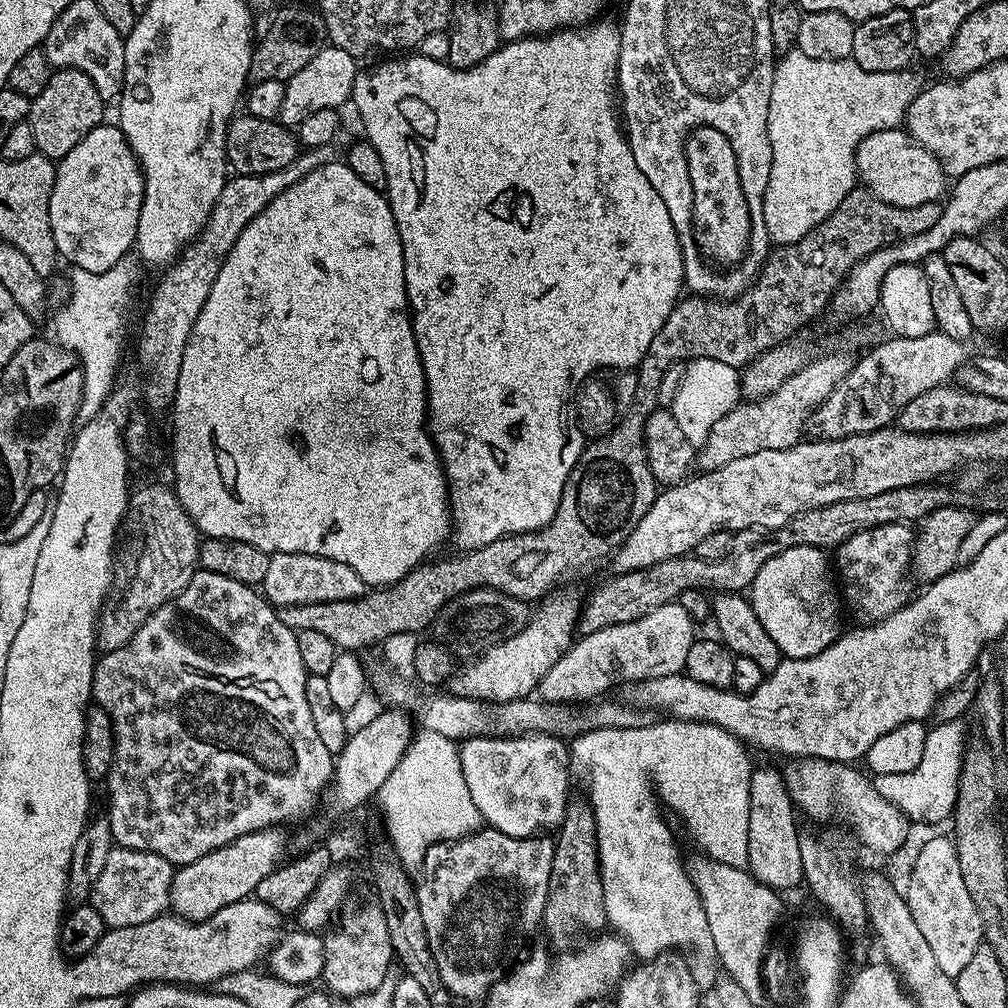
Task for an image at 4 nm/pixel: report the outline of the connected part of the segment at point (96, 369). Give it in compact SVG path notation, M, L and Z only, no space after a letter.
M135 255L123 256L110 270L90 274L90 270L73 267L68 276L68 301L56 320L55 339L80 358L80 373L84 376L79 419L90 421L108 401L108 395L117 387L120 355L124 352L124 327L128 324L128 307L132 291L140 280L142 264Z

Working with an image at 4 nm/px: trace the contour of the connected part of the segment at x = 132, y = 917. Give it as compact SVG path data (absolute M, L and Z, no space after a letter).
M114 846L98 882L92 885L90 903L102 914L105 925L112 928L134 930L142 922L150 922L156 916L163 916L172 903L172 876L174 865L162 854L135 852L129 848Z

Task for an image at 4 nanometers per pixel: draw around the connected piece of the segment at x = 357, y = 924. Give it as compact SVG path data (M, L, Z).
M371 902L371 904L360 904L357 908L350 908L339 917L341 920L340 925L338 925L339 920L335 925L336 933L333 936L330 934L324 936L326 962L322 978L324 982L328 982L327 989L336 998L365 996L378 990L389 979L388 967L394 964L386 914L383 913L380 905Z

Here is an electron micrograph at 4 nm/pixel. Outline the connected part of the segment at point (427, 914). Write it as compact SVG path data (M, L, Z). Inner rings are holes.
M489 828L477 829L459 840L440 841L428 848L415 889L442 983L453 997L483 1001L497 981L519 961L518 956L527 946L534 928L539 929L544 918L555 850L556 842L551 835L512 837Z

